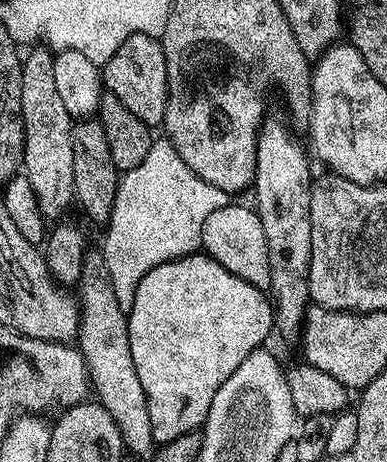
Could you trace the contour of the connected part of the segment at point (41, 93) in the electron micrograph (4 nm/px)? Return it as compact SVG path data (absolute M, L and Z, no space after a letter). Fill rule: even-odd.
M35 46L30 49L31 52L22 57L23 73L21 74L21 114L23 115L23 125L25 126L25 154L23 155L22 171L29 178L29 186L33 186L33 194L39 199L39 209L41 214L48 221L58 221L63 211L66 210L70 204L73 204L73 197L75 195L75 187L73 186L73 142L71 141L71 126L73 118L69 114L69 110L65 110L65 105L61 103L61 98L57 91L55 76L53 75L53 62L55 61L54 55L50 48L46 46Z

